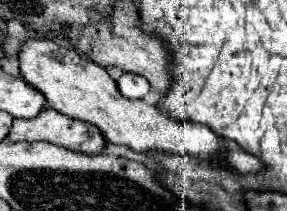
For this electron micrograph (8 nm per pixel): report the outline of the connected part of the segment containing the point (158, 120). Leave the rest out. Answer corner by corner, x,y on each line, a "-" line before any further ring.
32,37
22,43
18,57
20,57
22,77
32,87
36,87
46,95
46,101
52,109
72,119
80,119
96,125
108,143
126,145
140,153
164,151
164,153
190,153
202,159
218,157
238,173
256,173
262,167
262,163
256,157
238,149
236,143
222,141
206,125
180,123
164,115
156,105
148,105
142,99
140,101
124,99
116,83
112,81
112,77
106,73
106,69
82,57
68,43
56,43
50,39

